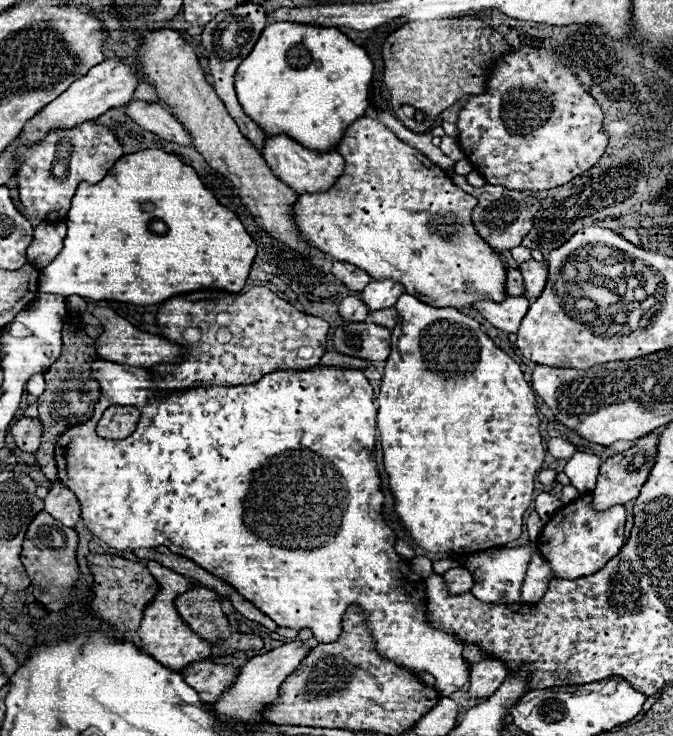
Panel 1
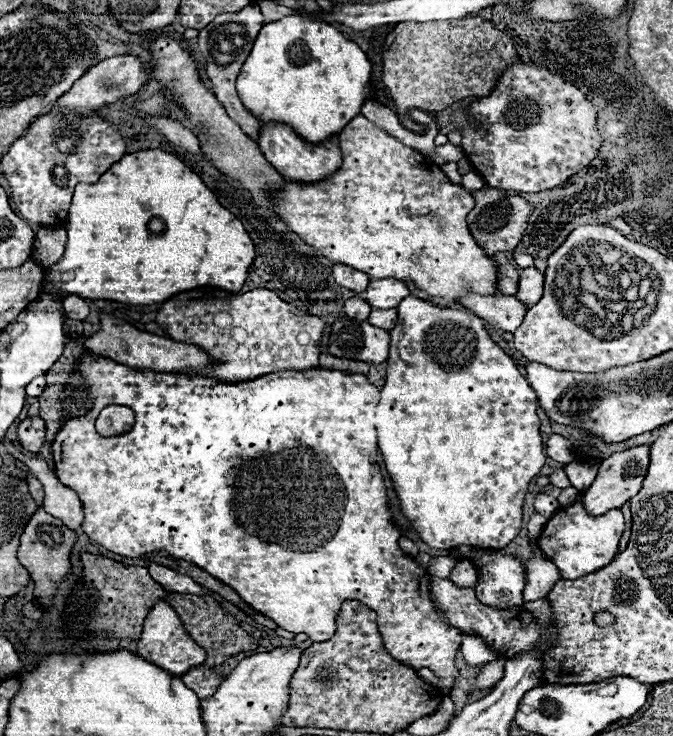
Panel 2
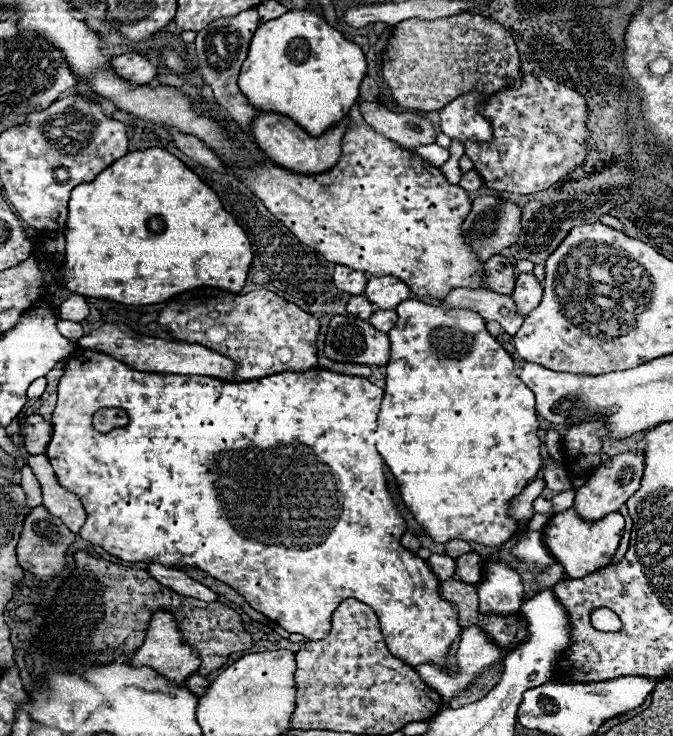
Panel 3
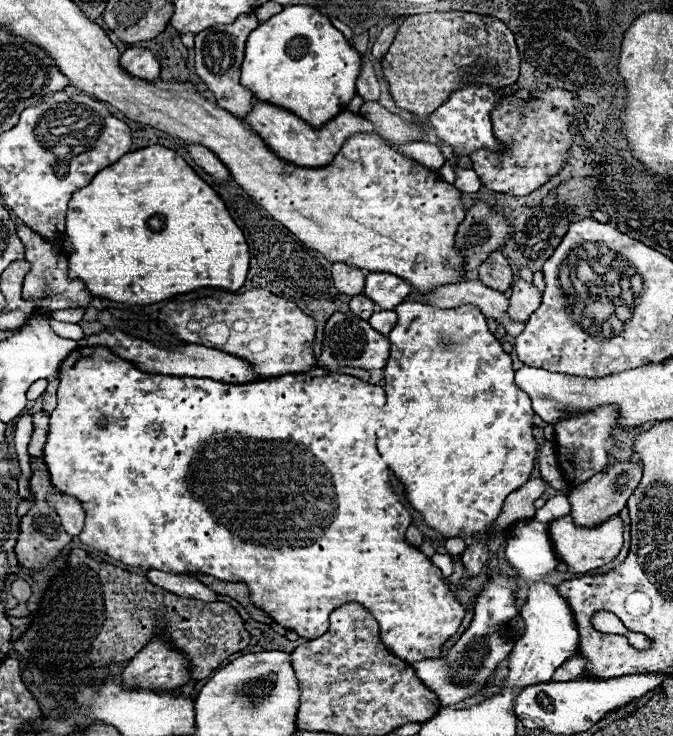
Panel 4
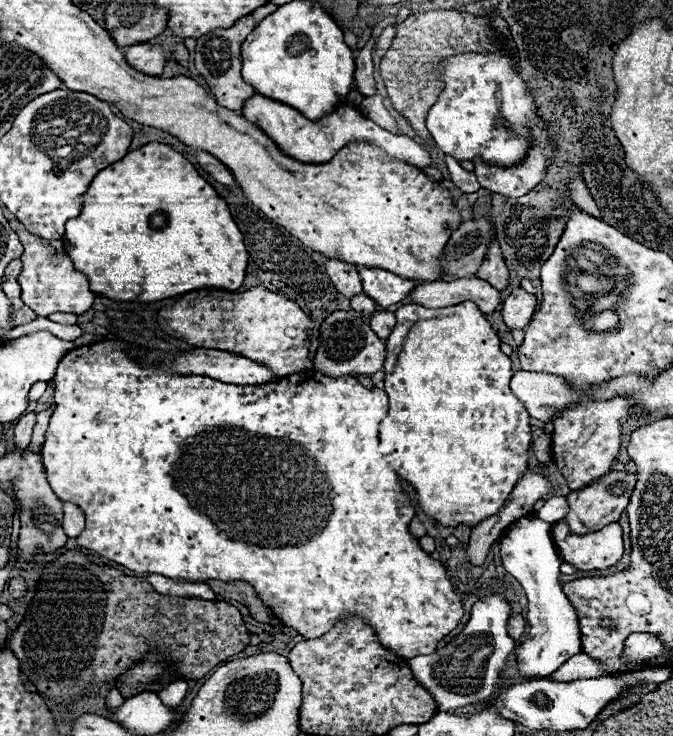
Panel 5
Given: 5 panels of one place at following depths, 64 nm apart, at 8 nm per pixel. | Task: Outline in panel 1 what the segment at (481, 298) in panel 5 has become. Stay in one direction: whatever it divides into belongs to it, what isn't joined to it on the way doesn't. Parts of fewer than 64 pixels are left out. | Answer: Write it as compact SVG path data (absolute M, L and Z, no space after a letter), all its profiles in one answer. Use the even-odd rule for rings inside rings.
M508 296L502 302L494 300L478 300L472 304L476 312L480 312L492 326L498 330L504 330L508 334L514 334L520 328L520 322L528 310L530 302L522 296Z

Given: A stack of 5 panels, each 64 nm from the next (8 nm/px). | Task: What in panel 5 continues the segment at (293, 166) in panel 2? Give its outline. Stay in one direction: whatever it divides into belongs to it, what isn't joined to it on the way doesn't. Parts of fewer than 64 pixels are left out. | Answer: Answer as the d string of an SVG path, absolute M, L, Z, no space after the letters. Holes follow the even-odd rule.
M254 94L248 100L244 100L242 116L256 126L260 126L278 146L284 150L284 154L300 160L300 162L326 162L330 160L340 148L344 148L350 142L370 142L378 146L384 154L388 154L394 160L412 164L416 168L424 168L432 164L432 152L424 148L422 144L416 144L412 138L402 134L392 134L380 126L376 126L370 118L362 116L362 112L356 106L348 106L346 102L340 102L332 112L318 120L308 120L304 114L294 110L292 106L286 106L282 102L270 100L262 94Z

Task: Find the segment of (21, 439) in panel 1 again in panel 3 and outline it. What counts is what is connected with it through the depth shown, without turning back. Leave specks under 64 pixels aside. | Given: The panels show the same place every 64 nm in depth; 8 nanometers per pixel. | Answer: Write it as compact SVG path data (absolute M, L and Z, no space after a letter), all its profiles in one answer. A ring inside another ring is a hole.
M32 414L26 418L26 450L28 454L44 454L48 442L50 442L50 434L52 434L52 426L40 416L40 414Z

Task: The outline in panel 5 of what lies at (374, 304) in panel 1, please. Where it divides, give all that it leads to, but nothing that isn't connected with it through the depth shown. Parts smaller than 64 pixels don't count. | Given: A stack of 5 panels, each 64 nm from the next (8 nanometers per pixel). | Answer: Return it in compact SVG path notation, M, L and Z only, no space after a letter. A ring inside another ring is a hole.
M356 266L356 270L362 278L364 294L372 296L384 308L404 300L408 296L408 290L412 290L412 286L416 286L416 282L402 278L402 276L396 276L388 270L382 270L382 268Z

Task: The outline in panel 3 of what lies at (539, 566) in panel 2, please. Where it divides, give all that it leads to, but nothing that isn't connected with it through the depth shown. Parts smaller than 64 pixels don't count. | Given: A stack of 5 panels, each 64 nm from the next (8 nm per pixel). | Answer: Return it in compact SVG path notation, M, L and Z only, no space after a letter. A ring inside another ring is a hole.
M554 564L554 566L550 566L550 568L544 568L544 570L536 576L536 590L534 590L534 592L552 588L558 580L562 580L562 574L564 574L564 568L562 568L560 564Z

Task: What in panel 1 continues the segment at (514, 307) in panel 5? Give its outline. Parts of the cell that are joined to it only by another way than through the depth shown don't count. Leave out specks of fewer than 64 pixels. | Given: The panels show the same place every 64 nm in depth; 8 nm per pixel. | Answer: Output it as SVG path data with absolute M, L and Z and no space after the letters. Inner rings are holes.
M530 260L530 262L520 264L520 272L522 272L522 278L524 278L524 290L526 290L524 298L534 302L544 290L548 268L546 268L546 264Z

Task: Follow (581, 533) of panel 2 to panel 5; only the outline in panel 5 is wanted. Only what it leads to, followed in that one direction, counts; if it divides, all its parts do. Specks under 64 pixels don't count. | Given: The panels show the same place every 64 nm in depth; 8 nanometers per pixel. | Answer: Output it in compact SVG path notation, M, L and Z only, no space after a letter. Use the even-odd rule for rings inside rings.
M560 520L552 526L552 540L556 542L562 560L578 570L612 568L622 560L624 554L622 530L618 522L600 532L576 536L568 534L568 526L564 526L564 520Z

